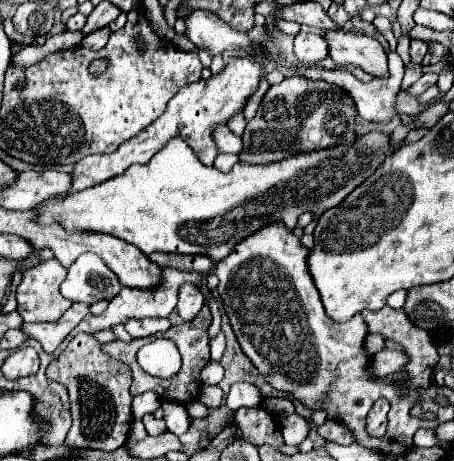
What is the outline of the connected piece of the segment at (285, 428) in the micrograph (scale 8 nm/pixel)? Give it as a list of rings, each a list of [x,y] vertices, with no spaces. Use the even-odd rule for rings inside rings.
[[[290,415],[290,417],[286,417],[282,423],[280,423],[280,427],[282,427],[282,435],[284,435],[284,443],[286,445],[298,445],[300,441],[304,441],[306,437],[308,437],[308,427],[310,427],[310,423],[304,419],[304,417],[300,417],[300,415]]]

